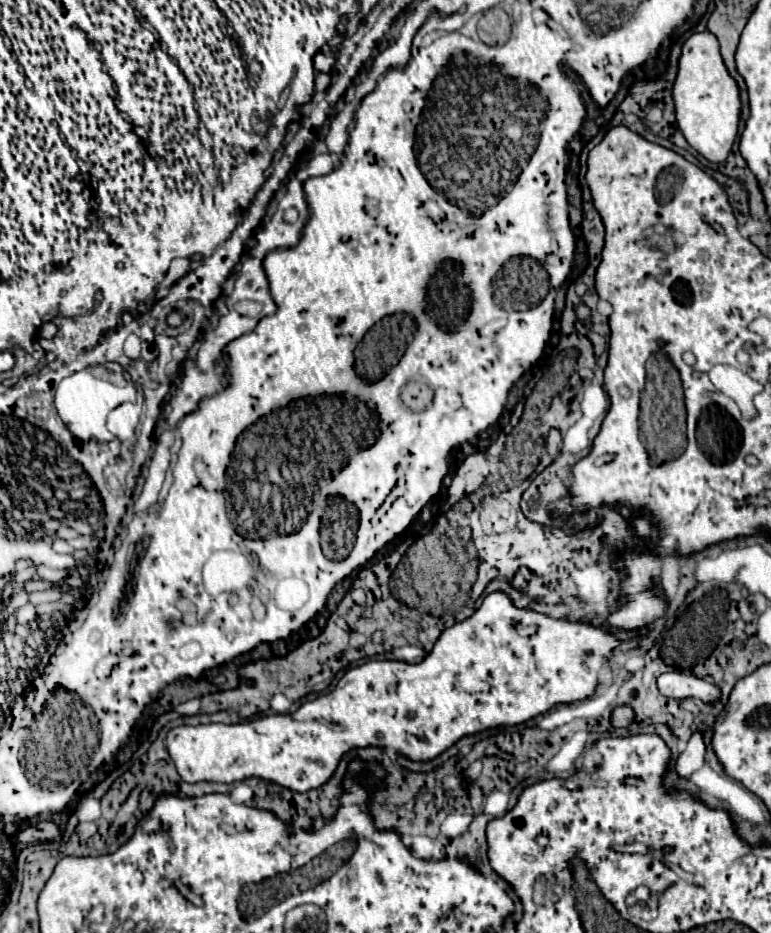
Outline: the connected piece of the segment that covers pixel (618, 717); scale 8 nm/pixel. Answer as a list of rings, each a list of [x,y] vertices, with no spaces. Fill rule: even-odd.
[[[620,706],[620,708],[616,708],[612,712],[612,724],[614,724],[614,728],[628,726],[632,722],[632,718],[634,718],[634,712],[630,712],[630,708],[626,708],[626,706]]]

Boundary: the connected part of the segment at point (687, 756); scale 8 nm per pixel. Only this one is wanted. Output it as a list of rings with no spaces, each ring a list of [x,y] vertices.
[[[698,742],[698,746],[688,748],[680,754],[680,758],[676,760],[676,772],[680,776],[690,776],[692,772],[700,770],[704,766],[704,756],[706,756],[706,742]]]

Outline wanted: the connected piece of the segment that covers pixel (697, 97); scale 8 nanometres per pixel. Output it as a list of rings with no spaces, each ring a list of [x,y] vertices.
[[[712,32],[692,34],[682,44],[678,60],[678,74],[672,86],[672,98],[676,108],[676,122],[688,144],[710,162],[724,162],[734,138],[738,134],[740,118],[740,92],[738,84],[730,78],[720,50],[718,40]]]

